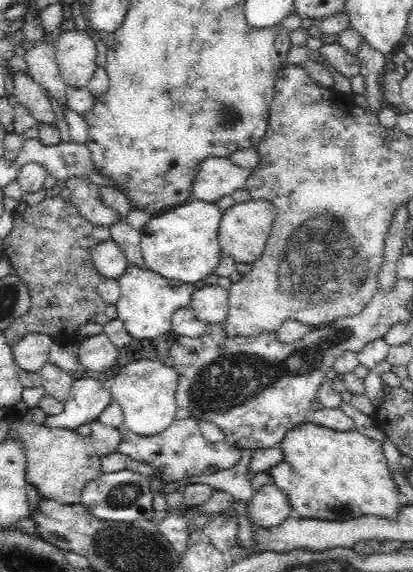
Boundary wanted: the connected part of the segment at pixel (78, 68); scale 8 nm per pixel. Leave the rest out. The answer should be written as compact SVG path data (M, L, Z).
M84 30L61 32L53 43L61 77L68 88L84 87L96 66L96 41Z

